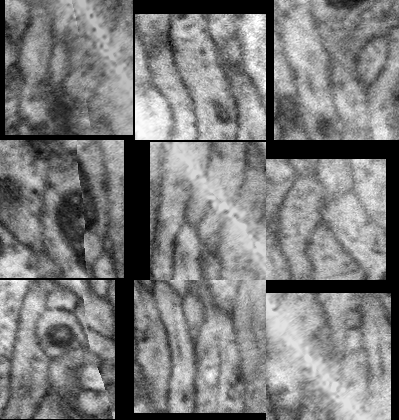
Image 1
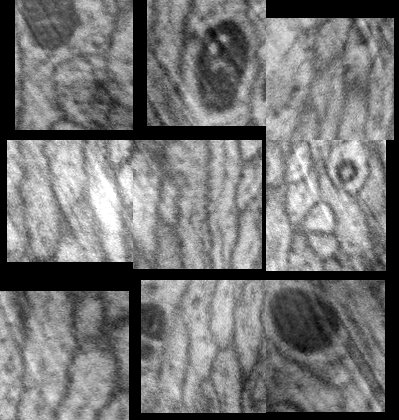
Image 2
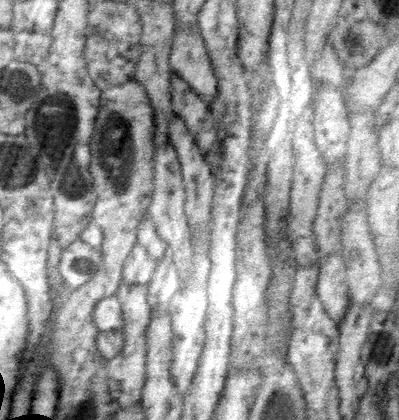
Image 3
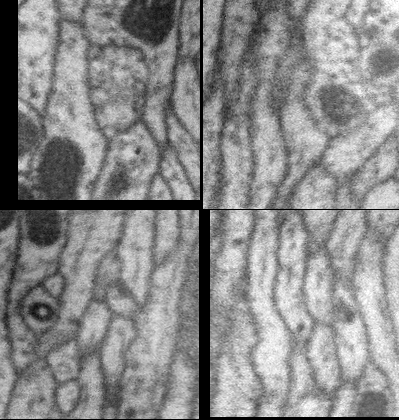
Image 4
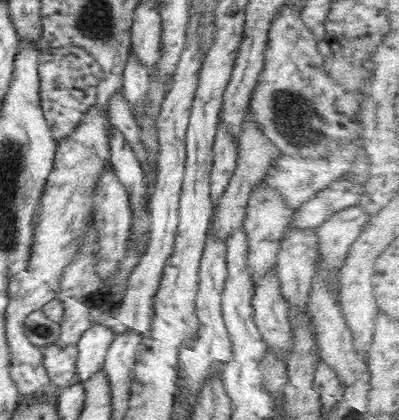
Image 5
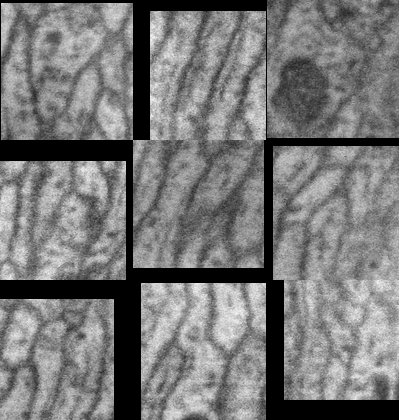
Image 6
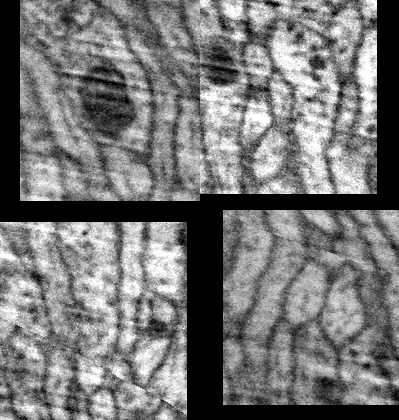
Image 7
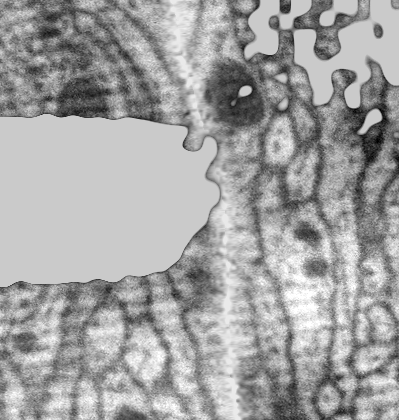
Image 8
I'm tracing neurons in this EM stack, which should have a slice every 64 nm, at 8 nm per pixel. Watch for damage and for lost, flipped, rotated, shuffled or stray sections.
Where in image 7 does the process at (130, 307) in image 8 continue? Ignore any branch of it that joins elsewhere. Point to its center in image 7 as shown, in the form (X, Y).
(351, 251)

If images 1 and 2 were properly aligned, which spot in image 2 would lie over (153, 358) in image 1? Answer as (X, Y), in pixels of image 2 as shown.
(272, 238)

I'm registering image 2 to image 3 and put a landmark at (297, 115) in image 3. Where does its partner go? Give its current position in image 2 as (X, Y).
(152, 166)

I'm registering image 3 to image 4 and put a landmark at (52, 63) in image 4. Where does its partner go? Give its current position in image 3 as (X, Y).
(52, 26)

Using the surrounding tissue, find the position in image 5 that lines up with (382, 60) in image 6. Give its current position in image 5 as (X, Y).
(380, 94)

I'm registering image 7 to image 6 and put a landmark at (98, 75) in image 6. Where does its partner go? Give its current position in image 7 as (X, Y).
(269, 93)

